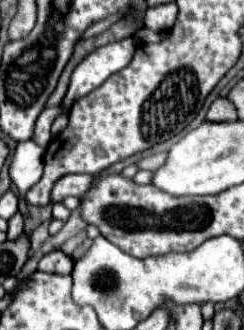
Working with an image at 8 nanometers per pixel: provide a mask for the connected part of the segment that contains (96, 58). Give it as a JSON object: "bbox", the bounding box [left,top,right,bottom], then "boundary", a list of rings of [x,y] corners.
{"bbox":[63,38,135,108],"boundary":[[[127,38],[121,42],[113,42],[107,46],[97,48],[91,52],[73,72],[71,84],[67,90],[67,96],[63,100],[65,108],[71,108],[71,104],[79,98],[83,98],[87,92],[101,86],[111,74],[119,72],[131,62],[131,56],[135,52],[135,40]]]}

